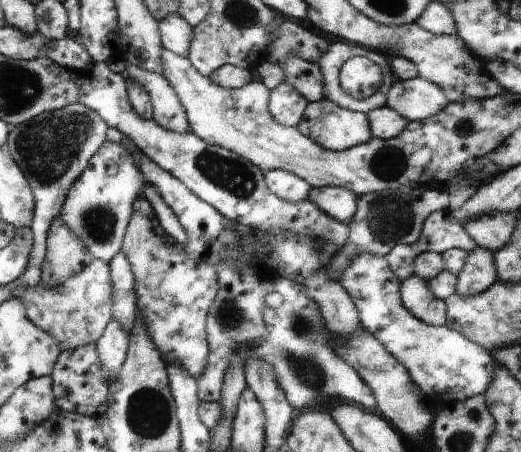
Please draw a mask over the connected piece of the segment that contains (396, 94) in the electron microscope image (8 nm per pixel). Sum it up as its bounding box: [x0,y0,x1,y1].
[387,76,450,121]

